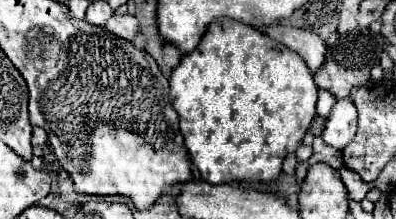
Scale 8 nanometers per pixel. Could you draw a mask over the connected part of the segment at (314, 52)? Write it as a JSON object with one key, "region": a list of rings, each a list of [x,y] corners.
{"region":[[[285,24],[263,26],[263,30],[267,36],[271,36],[277,42],[285,44],[287,48],[295,50],[305,60],[305,64],[311,72],[315,72],[323,64],[327,46],[317,34],[313,34],[305,28],[293,28],[293,26],[285,26]]]}

